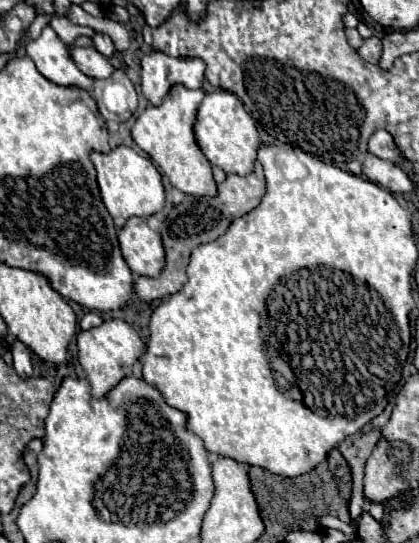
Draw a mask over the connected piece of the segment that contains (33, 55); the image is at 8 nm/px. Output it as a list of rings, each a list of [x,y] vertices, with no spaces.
[[[45,26],[37,40],[31,40],[27,44],[27,56],[35,62],[37,70],[57,86],[75,86],[83,90],[93,88],[93,80],[79,72],[79,68],[73,64],[69,48],[57,38],[51,26]]]

